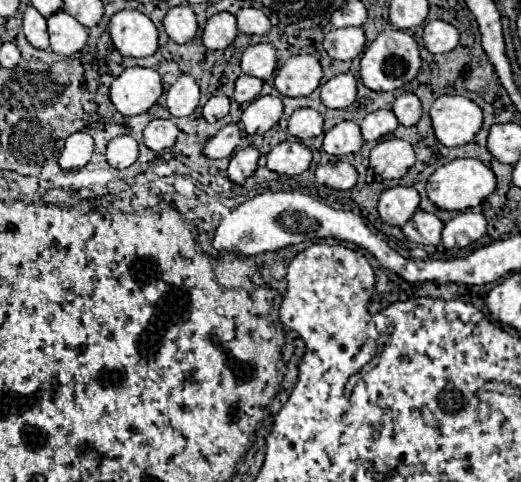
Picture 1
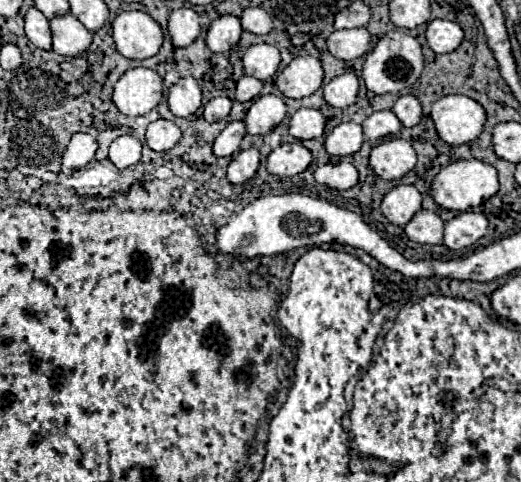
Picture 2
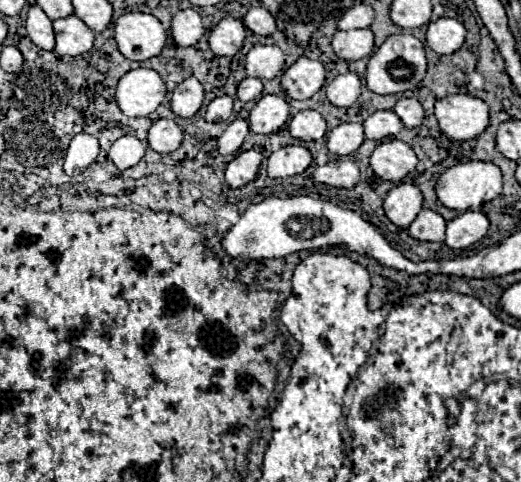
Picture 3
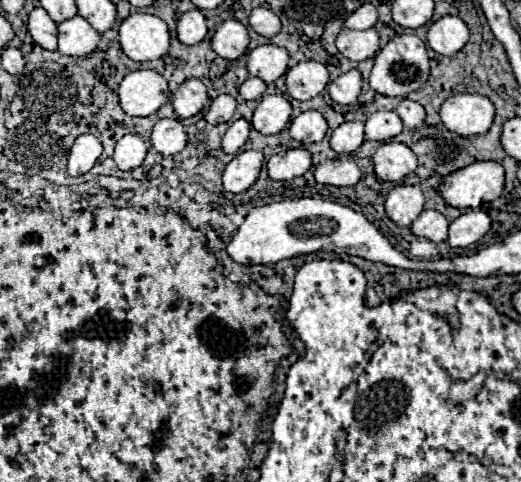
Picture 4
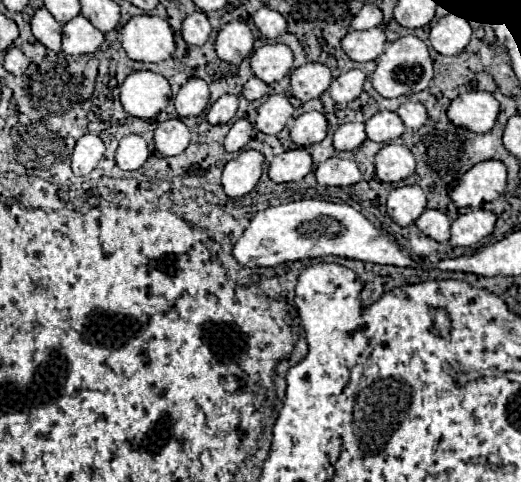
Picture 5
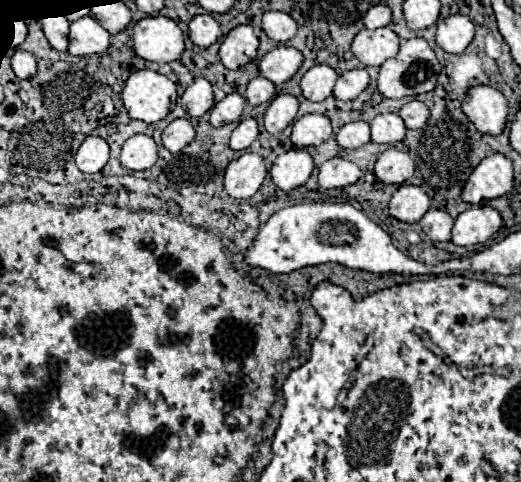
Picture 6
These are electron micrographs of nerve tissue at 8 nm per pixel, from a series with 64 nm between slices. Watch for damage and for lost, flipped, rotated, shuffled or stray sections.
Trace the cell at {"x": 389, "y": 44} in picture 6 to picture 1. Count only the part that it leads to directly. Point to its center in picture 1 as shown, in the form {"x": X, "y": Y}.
{"x": 342, "y": 44}

